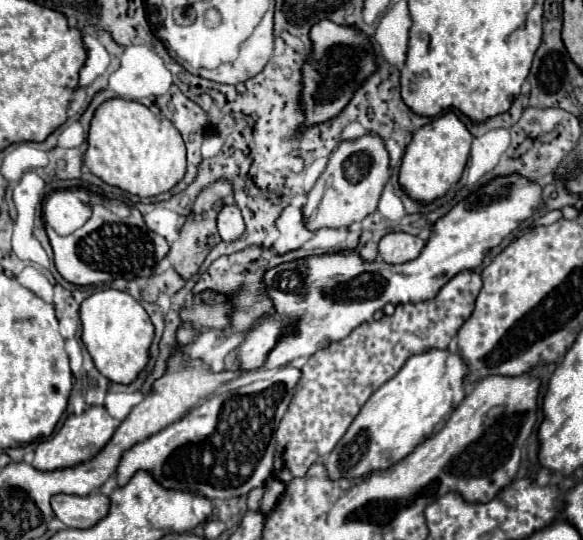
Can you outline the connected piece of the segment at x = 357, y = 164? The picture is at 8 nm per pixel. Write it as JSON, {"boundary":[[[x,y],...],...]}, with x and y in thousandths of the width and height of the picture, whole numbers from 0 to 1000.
{"boundary":[[[623,250],[609,257],[609,265],[585,265],[564,291],[564,302],[537,350],[527,357],[527,376],[520,383],[520,413],[530,428],[547,428],[557,420],[568,424],[599,424],[605,413],[619,413],[630,398],[636,398],[647,383],[650,361],[667,331],[667,287],[660,280],[657,261],[647,250]]]}

